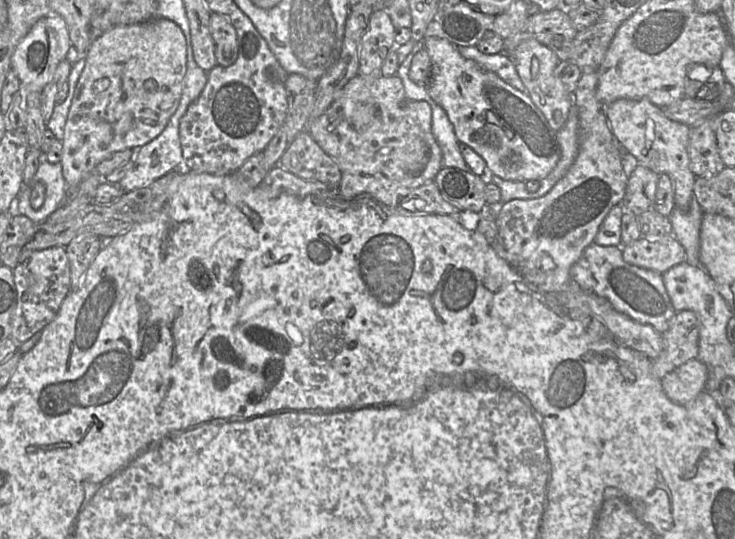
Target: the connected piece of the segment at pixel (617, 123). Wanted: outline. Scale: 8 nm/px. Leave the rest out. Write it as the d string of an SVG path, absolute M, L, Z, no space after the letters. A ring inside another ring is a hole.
M618 99L605 106L611 131L626 153L658 175L667 174L673 183L676 207L685 210L694 199L696 176L690 169L690 127L667 118L663 109L647 99Z

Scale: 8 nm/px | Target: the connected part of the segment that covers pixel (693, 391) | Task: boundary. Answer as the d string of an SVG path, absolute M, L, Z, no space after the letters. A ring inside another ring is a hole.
M696 358L667 373L661 382L666 396L672 402L686 405L706 390L707 380L708 368Z

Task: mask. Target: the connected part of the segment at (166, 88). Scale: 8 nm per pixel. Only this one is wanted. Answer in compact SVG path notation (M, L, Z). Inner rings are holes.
M165 18L117 25L95 38L84 55L85 66L74 90L62 139L60 165L71 189L76 188L110 154L137 149L158 137L177 110L187 70L187 44L181 28Z

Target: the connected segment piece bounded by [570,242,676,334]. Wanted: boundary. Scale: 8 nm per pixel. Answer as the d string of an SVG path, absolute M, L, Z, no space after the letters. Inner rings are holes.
M593 242L571 267L570 278L580 289L607 299L618 312L652 326L660 334L669 328L676 313L662 274L627 263L619 246L601 246Z

